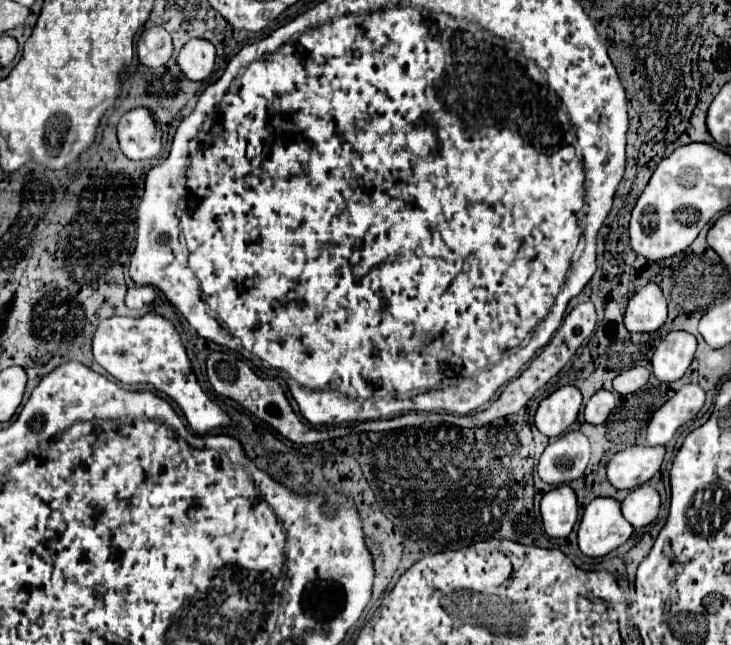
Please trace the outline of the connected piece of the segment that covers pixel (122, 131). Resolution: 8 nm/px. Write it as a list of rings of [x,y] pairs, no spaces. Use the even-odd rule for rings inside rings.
[[[132,109],[118,121],[118,143],[128,159],[152,159],[158,155],[162,145],[162,129],[154,115],[144,109]]]

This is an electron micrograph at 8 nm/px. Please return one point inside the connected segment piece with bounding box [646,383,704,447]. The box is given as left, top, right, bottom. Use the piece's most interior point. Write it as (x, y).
(689, 399)

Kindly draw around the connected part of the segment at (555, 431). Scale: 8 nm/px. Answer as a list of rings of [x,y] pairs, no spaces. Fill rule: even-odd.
[[[564,385],[548,395],[534,415],[534,423],[546,437],[560,437],[578,417],[582,395],[576,387]]]

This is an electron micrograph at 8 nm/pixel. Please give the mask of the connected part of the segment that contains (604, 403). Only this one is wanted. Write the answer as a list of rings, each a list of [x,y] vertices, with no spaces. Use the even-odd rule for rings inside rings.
[[[598,391],[592,395],[592,399],[584,407],[584,417],[592,425],[600,425],[608,419],[610,411],[616,407],[616,399],[610,391]]]

